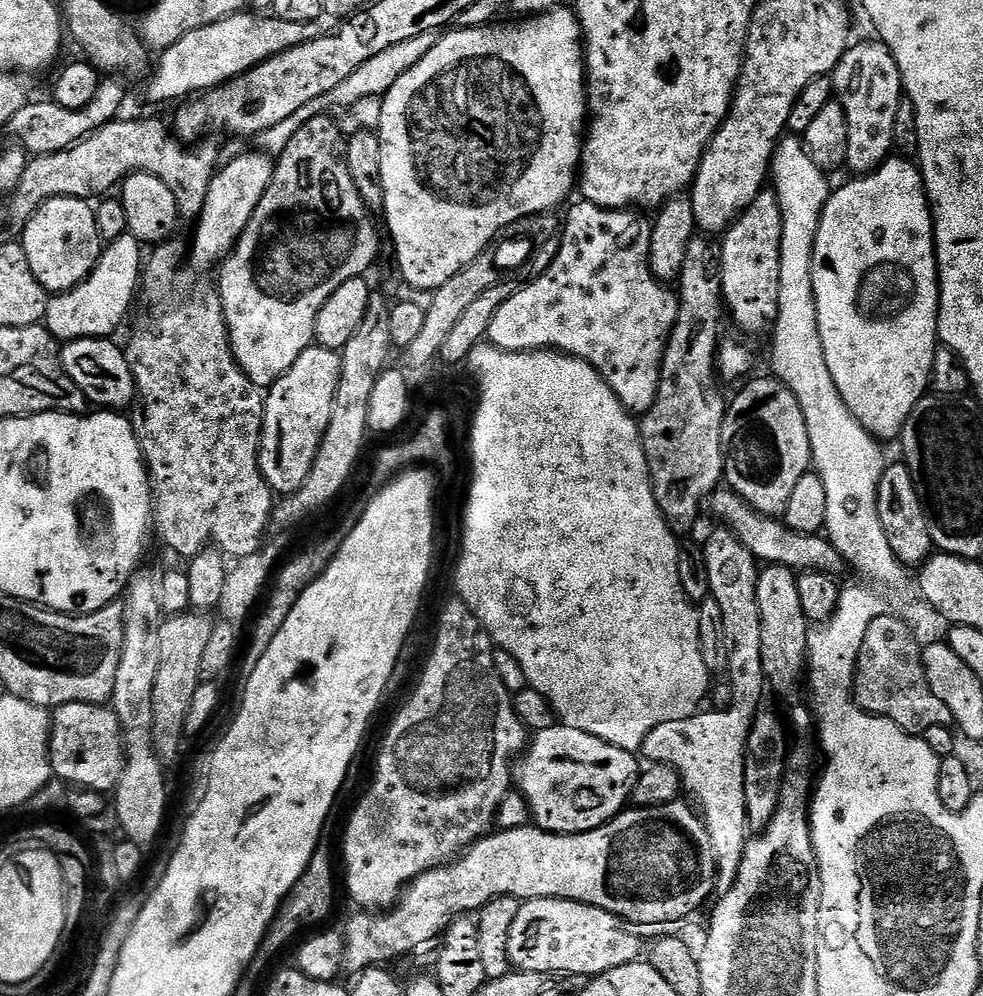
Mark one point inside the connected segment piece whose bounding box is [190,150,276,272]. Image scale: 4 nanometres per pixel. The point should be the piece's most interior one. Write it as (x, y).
(235, 190)

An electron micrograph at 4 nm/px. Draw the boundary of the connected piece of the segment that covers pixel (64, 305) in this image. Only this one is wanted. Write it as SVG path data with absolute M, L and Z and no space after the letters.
M125 234L114 243L107 245L101 251L96 268L78 286L74 286L68 292L55 293L49 299L46 306L46 314L42 321L49 334L56 337L57 341L67 342L70 340L81 340L82 338L108 338L120 328L120 323L128 316L132 308L132 299L137 298L138 289L142 284L142 256L140 260L142 245L139 240Z

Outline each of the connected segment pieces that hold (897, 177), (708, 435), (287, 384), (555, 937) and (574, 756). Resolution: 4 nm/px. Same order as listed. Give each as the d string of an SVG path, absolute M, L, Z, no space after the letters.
M889 158L874 172L852 178L849 184L829 195L826 206L820 215L818 234L814 238L814 258L812 259L812 282L814 284L814 302L818 312L818 334L822 336L822 350L826 354L826 366L830 366L830 374L834 378L834 386L838 386L838 394L842 394L842 402L850 406L850 414L866 426L866 430L881 442L895 441L904 429L906 418L914 406L929 391L932 382L934 354L938 347L940 331L940 269L936 263L936 230L932 218L932 206L928 202L928 194L924 190L924 177L919 167L912 164L911 159Z
M697 234L686 245L678 281L678 318L662 358L658 394L654 406L638 420L654 498L666 522L677 534L695 526L700 508L702 512L706 501L724 480L722 426L726 396L724 400L718 379L720 308L722 312L724 291L720 277L720 244L712 240L715 239L711 235Z
M313 346L305 350L298 362L294 362L294 366L290 366L290 370L286 370L286 374L282 374L282 378L278 378L278 382L267 389L260 431L260 469L273 493L287 498L306 482L326 434L326 426L330 426L330 410L334 410L334 394L338 390L339 377L340 353Z
M526 900L521 903L514 918L514 926L510 926L510 942L506 942L506 950L512 968L522 972L566 972L570 976L595 978L603 972L635 964L641 959L640 951L645 951L646 944L631 931L635 932L625 921L589 904L573 900Z
M558 722L550 730L542 730L531 737L515 765L514 784L528 804L535 827L544 832L557 832L559 836L573 836L601 828L625 811L638 775L636 759L633 753L610 746L602 742L602 738L594 738L569 724Z

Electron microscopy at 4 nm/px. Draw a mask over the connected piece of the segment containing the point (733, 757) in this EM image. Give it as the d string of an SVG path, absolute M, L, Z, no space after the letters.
M716 526L702 547L706 574L710 574L710 598L718 602L722 610L722 638L728 655L728 702L726 706L713 707L713 712L700 710L685 720L654 726L654 730L646 734L642 756L648 762L668 765L680 777L683 791L692 795L691 803L702 817L716 864L715 891L723 894L736 881L738 866L750 839L742 786L744 751L752 720L761 711L760 699L766 689L762 666L762 614L758 614L760 568L756 556L726 527Z

